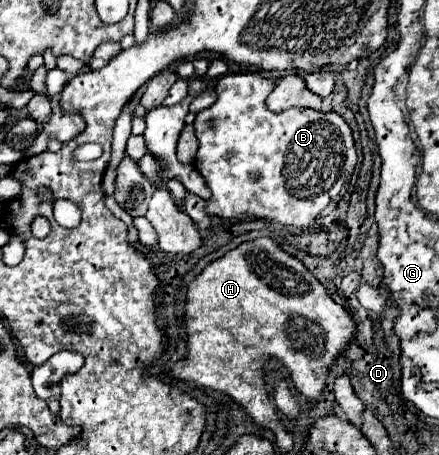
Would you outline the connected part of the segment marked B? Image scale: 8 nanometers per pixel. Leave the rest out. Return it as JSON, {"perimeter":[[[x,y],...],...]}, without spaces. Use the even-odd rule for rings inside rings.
{"perimeter":[[[259,72],[253,74],[227,74],[217,80],[215,86],[219,98],[207,110],[201,110],[195,118],[195,136],[199,150],[195,166],[211,188],[213,196],[207,200],[207,214],[219,218],[237,218],[239,214],[281,222],[287,226],[305,228],[315,218],[333,206],[357,164],[357,150],[349,124],[335,112],[317,112],[309,108],[285,110],[281,114],[269,112],[265,100],[273,92],[273,80],[263,78]],[[259,172],[261,178],[253,180],[251,174]]]}

